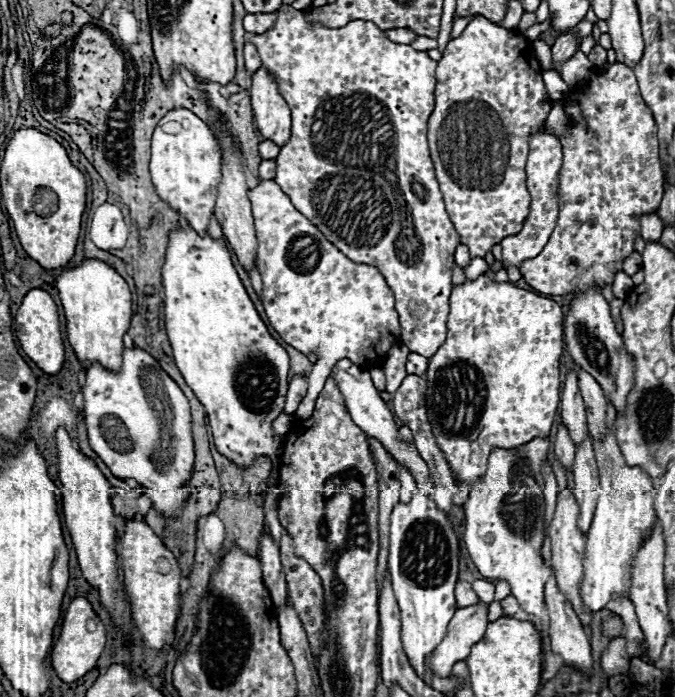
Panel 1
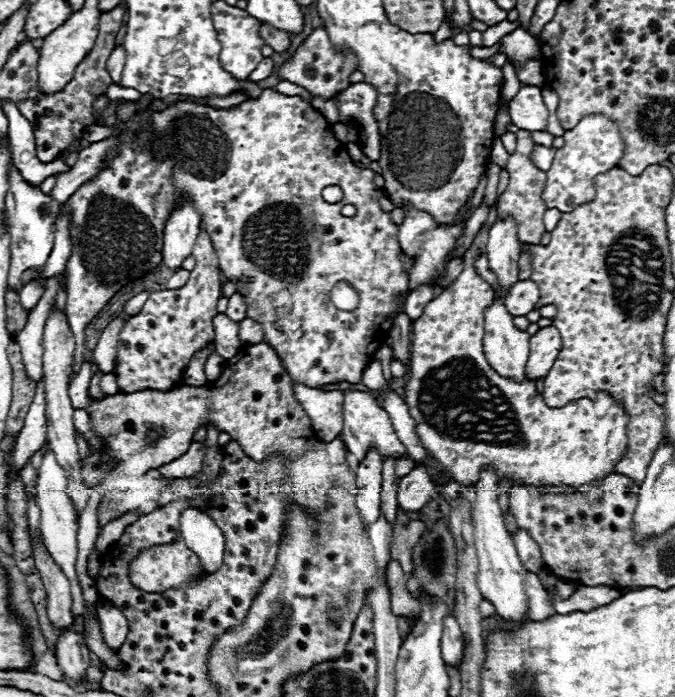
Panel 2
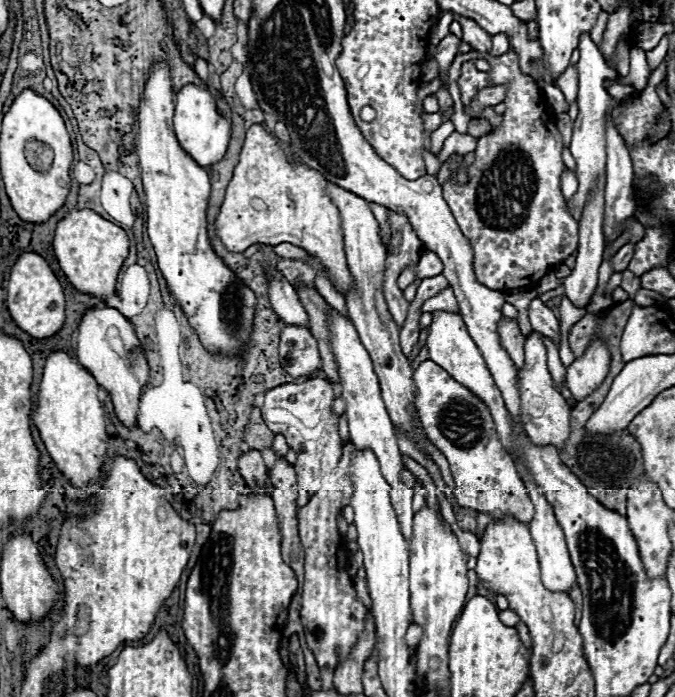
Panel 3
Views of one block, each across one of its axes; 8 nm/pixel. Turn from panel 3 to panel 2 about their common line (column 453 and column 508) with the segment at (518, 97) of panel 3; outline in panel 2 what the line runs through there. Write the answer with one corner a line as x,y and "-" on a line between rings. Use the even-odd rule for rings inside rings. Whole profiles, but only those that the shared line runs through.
518,130
516,132
516,152
508,158
508,164
506,164
506,170
510,174
510,182
506,186
506,190
500,194
500,206
498,206
498,216
506,216
506,214
512,214
512,218
516,220
516,228
518,228
518,238
520,242
528,242
528,244
540,244
540,238
542,234
546,232
544,230
544,222
542,222
542,216
546,212
546,204
544,200
540,198
542,194
542,188
546,184
546,172
538,170
528,154
532,150
532,146
536,146
530,138
530,134
526,130

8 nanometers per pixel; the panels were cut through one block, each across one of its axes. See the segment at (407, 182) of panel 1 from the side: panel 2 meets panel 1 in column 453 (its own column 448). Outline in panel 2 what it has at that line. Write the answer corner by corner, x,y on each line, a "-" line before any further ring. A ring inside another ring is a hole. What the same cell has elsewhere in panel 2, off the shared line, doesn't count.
470,200
458,210
458,222
456,224
436,224
434,218
428,212
416,210
412,208
408,202
404,202
404,222
398,226
398,242
402,252
412,260
412,268
408,274
408,288
416,290
428,282
434,284
434,288
448,288
448,286
440,286
440,282
446,278
448,274
448,264
450,264
450,252
454,250
456,240
464,234
464,226
466,222
462,220
462,216
472,208

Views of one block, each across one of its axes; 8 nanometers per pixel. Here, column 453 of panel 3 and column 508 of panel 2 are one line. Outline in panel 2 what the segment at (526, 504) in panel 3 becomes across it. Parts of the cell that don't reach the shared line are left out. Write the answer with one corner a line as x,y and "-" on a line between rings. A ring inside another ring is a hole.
484,223
476,234
472,245
466,251
463,256
464,270
462,274
450,284
448,290
444,290
442,294
438,294
422,312
422,316
418,320
412,322
412,346
410,346
410,380
406,382
406,404
408,404
408,410
412,414
412,418
416,420
416,432
420,436
420,442
424,444
424,448
442,464
442,468
452,474
452,478
456,482
460,482
460,486
464,488
470,488
474,482
478,482
478,472
482,466
494,466
498,476
504,478
504,476
510,476
512,482
520,482
524,486
540,486
540,484
546,484
548,488
552,486
560,486
560,484
566,484
570,488
580,488
580,486
586,486
586,484
592,484
596,480
602,480
606,474
614,472
612,466
620,460
620,456
624,454
626,450
626,414
620,406
616,406
612,402
612,398
604,392
598,394
598,400
592,402
592,400
578,400
578,402
570,402
566,404
564,408
548,408
540,396
540,392
536,390
536,382
534,380
522,380
522,382
514,382
510,378
504,378
500,374
496,374
490,364
486,362
484,358
484,352
482,352
482,336
484,336
484,308
492,304
492,300
495,299
495,292
491,288
490,284
478,275
478,272
474,270
474,260
478,255
486,254
486,242
488,239
487,223

